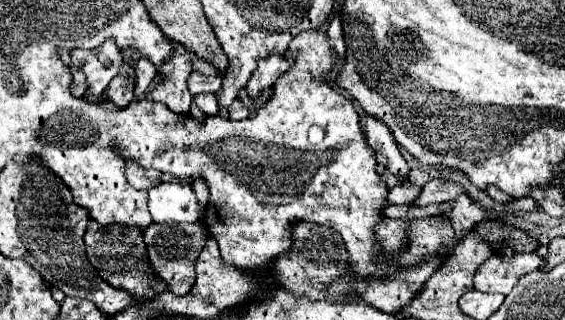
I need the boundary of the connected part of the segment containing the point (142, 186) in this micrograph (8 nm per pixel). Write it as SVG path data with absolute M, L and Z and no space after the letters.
M131 164L127 168L127 180L137 190L149 190L149 188L159 186L159 182L163 182L161 180L161 172L157 172L157 170L143 170L137 164Z

